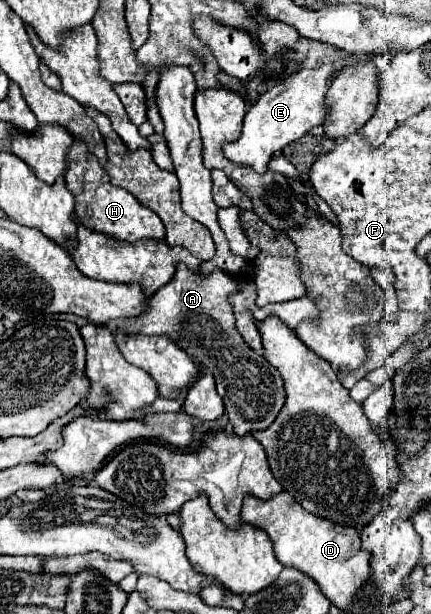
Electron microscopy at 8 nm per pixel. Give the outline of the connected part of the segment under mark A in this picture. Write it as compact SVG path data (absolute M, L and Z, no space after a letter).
M179 264L175 276L167 286L147 302L145 314L129 320L117 330L125 334L163 334L169 336L181 350L197 358L205 370L209 370L217 382L217 392L225 402L225 410L233 432L245 436L255 430L265 430L273 424L279 410L285 404L285 390L279 372L257 352L253 352L235 330L233 306L227 296L237 290L237 282L221 270L211 274L191 274L187 266Z

